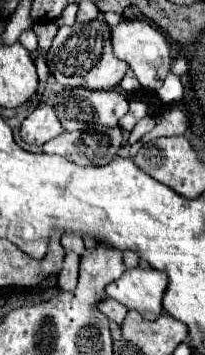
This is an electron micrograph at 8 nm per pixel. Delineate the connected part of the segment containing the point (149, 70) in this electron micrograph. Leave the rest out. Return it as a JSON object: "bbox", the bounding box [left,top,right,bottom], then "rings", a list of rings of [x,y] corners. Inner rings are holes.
{"bbox":[111,20,173,90],"rings":[[[125,20],[117,26],[111,26],[111,42],[113,54],[129,64],[141,86],[149,86],[151,90],[159,90],[163,86],[163,80],[173,64],[171,44],[167,42],[167,36],[163,36],[163,32],[151,26],[149,20]]]}

